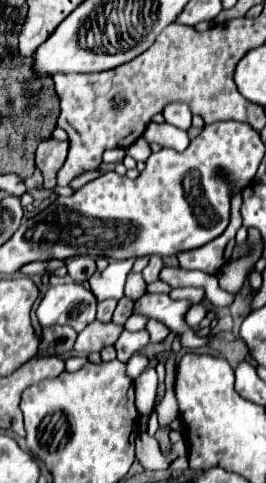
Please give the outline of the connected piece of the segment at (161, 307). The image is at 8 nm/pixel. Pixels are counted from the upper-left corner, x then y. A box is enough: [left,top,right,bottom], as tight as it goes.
[138,293,209,348]

